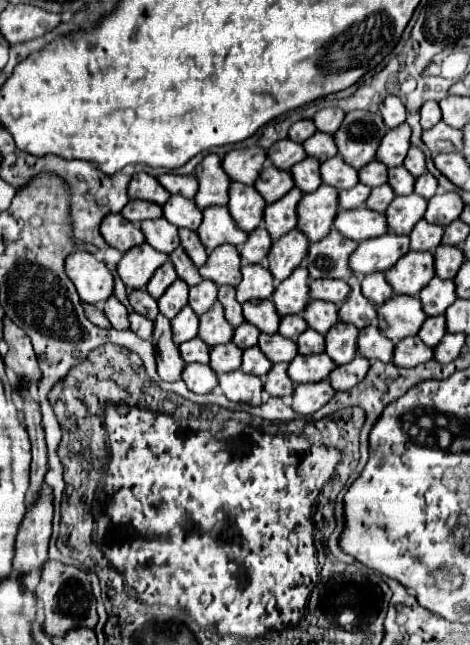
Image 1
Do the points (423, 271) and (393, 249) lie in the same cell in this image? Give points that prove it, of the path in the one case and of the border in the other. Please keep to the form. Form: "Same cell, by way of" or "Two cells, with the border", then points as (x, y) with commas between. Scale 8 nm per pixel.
Two cells, with the border (385, 272), (387, 272), (393, 265), (395, 265), (395, 263), (397, 263), (397, 261), (401, 257), (403, 257), (403, 255), (406, 255), (410, 250)

